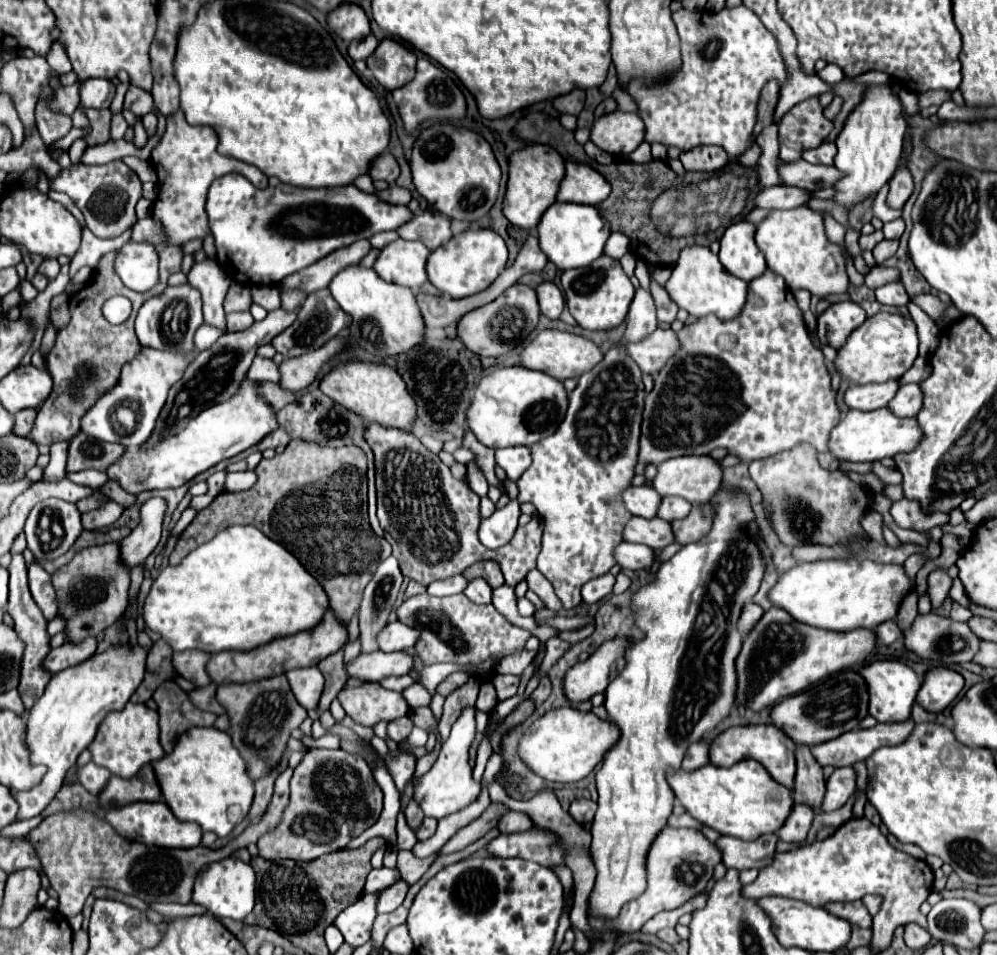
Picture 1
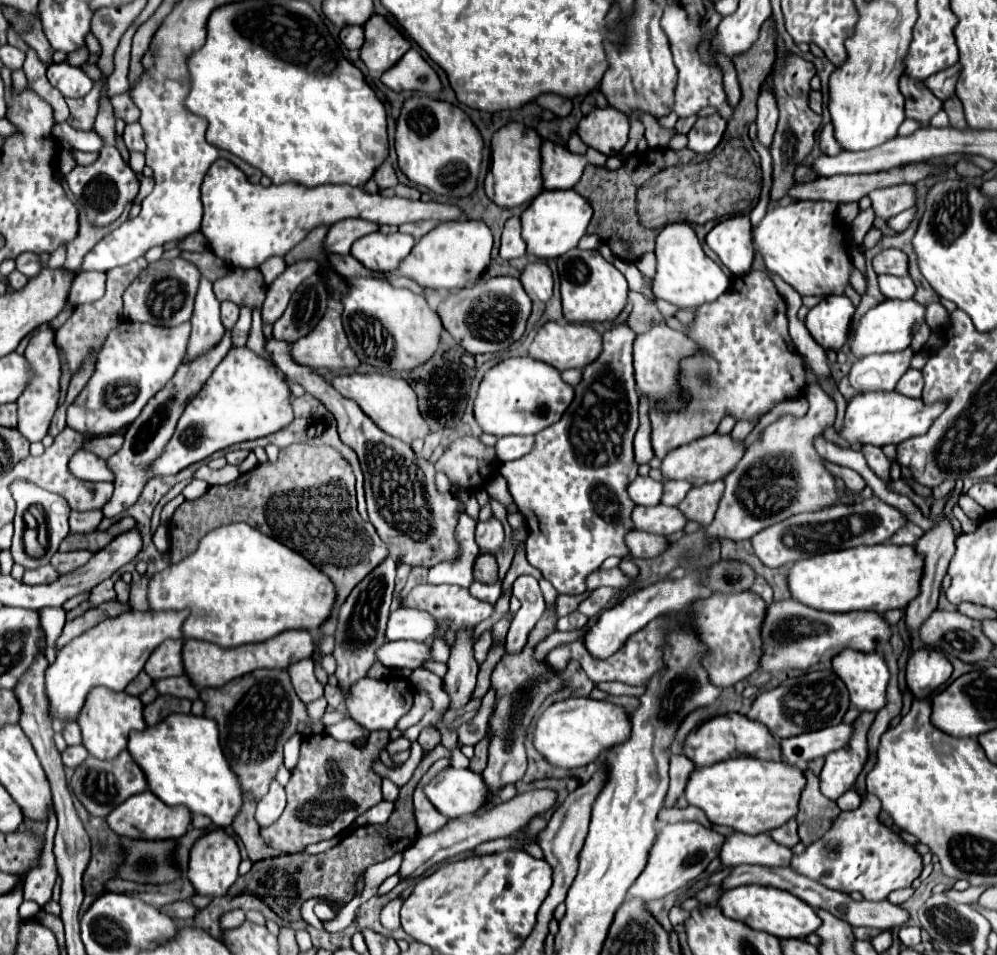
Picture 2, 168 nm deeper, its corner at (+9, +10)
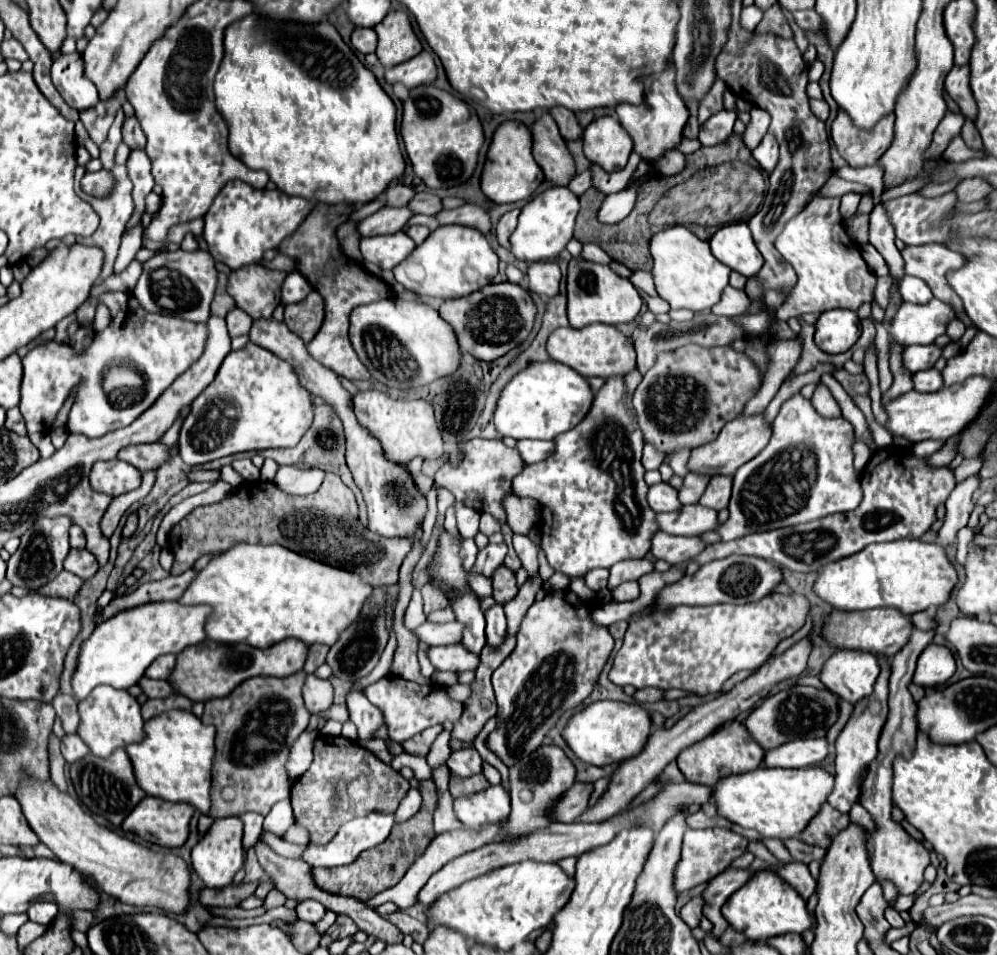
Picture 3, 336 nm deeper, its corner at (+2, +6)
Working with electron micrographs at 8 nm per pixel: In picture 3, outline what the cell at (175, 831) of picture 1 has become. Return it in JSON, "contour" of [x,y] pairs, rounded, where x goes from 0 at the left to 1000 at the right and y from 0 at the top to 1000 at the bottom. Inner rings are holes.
{"contour":[[[145,835],[123,860],[121,868],[139,874],[141,879],[151,883],[159,883],[161,887],[182,887],[190,874],[190,858],[194,853],[194,845],[190,841],[170,841],[157,835]]]}

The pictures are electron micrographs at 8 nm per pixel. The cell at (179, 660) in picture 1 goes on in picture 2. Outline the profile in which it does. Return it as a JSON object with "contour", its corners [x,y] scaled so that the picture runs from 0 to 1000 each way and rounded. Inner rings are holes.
{"contour":[[[169,669],[160,677],[156,677],[146,692],[144,703],[152,711],[185,707],[185,692],[183,692],[183,673],[185,669]]]}

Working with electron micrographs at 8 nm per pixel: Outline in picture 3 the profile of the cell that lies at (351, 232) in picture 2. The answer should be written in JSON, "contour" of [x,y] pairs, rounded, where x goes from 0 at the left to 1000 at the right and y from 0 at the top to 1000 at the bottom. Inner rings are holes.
{"contour":[[[384,217],[360,234],[360,244],[364,248],[396,244],[396,242],[402,242],[412,227],[414,227],[414,221],[410,217],[402,217],[402,219]]]}

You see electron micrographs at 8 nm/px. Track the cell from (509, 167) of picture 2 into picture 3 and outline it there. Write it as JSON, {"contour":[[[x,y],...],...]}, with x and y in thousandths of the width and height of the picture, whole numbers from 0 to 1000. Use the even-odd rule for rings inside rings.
{"contour":[[[505,127],[492,146],[488,166],[482,181],[482,200],[496,213],[517,213],[531,208],[543,194],[545,179],[533,162],[533,137],[523,127]]]}

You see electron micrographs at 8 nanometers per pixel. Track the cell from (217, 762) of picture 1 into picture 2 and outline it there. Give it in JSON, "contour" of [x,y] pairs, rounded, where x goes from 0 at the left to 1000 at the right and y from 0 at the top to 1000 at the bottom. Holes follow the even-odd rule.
{"contour":[[[171,749],[158,761],[148,761],[142,768],[134,768],[128,778],[128,786],[134,793],[134,797],[142,803],[148,824],[158,837],[162,837],[166,843],[187,843],[195,853],[207,853],[213,858],[219,866],[229,866],[231,858],[239,853],[241,839],[241,820],[233,803],[229,801],[221,776],[219,776],[219,761],[209,751],[197,751],[197,749]]]}

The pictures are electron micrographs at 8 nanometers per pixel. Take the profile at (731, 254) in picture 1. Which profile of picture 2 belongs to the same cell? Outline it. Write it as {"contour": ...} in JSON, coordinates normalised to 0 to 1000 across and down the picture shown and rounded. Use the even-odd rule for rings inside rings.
{"contour":[[[736,225],[722,231],[710,244],[708,254],[736,288],[752,286],[756,273],[756,257],[750,225]]]}

